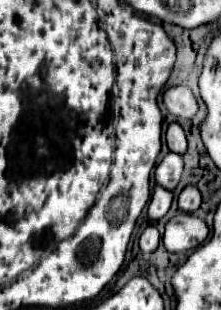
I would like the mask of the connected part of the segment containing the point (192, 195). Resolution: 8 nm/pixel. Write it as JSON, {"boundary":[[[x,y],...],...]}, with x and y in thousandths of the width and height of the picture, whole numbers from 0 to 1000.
{"boundary":[[[846,597],[819,623],[810,623],[810,674],[819,681],[846,681],[846,687],[873,687],[891,681],[910,661],[910,623],[882,597]]]}

